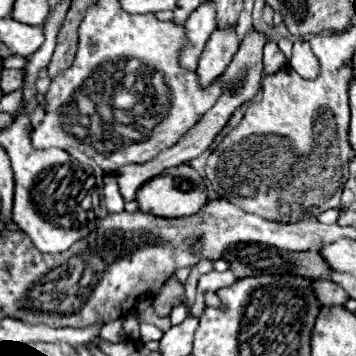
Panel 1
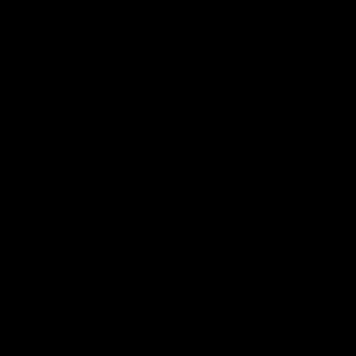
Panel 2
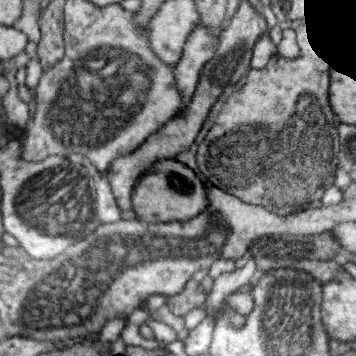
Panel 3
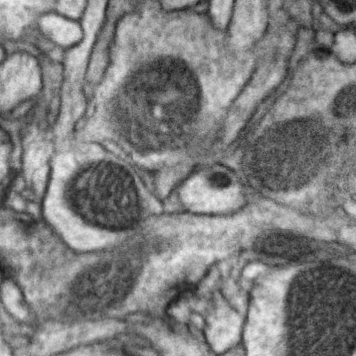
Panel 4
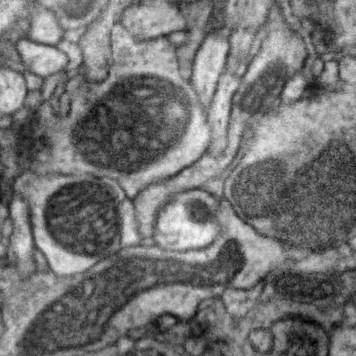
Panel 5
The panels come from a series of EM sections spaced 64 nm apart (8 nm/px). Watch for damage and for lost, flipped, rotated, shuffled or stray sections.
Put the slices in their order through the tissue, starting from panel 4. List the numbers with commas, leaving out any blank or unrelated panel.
4, 1, 3, 5

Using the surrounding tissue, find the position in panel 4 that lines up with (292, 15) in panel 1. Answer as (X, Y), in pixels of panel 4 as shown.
(335, 2)

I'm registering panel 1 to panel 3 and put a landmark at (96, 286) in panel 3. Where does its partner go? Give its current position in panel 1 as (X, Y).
(89, 281)

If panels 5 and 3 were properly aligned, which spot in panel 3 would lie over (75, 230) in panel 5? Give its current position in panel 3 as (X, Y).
(45, 213)

